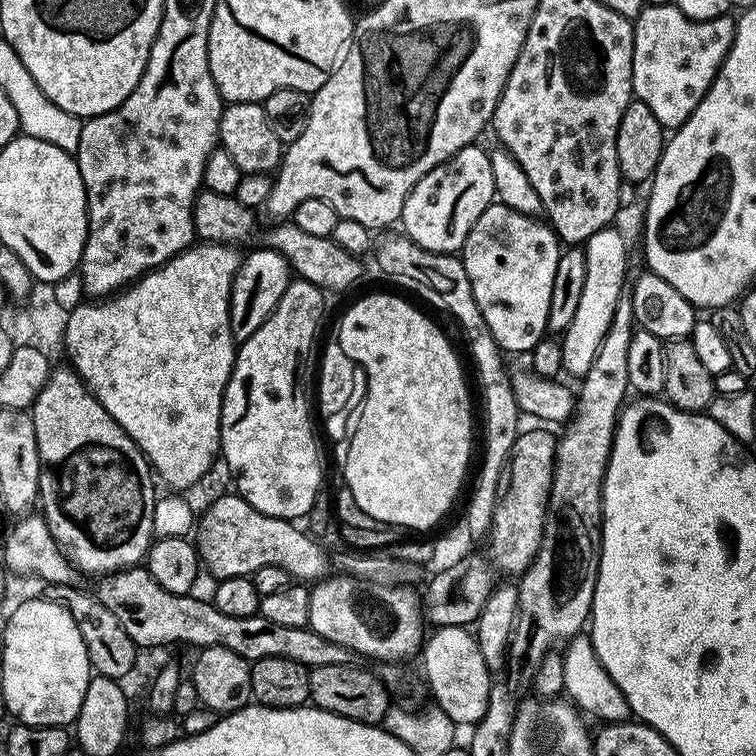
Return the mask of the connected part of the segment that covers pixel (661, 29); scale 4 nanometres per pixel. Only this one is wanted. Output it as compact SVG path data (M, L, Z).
M675 3L652 4L642 9L634 20L634 58L632 59L632 91L635 99L646 102L666 130L675 130L694 114L698 102L716 81L718 70L732 45L734 20L725 14L713 20L691 20L676 8Z

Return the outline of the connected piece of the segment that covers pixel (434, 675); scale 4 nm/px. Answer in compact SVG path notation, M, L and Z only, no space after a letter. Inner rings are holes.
M467 627L437 628L425 639L423 656L422 675L431 699L432 696L436 699L435 707L444 711L457 726L475 726L486 714L488 695L494 683L493 677L488 677L490 669L482 658L475 635Z

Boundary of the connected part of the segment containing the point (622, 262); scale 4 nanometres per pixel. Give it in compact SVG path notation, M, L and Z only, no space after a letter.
M616 226L598 230L598 234L590 234L582 247L586 254L586 283L582 286L578 311L560 340L563 371L576 376L575 378L584 377L590 366L594 366L594 358L602 346L602 338L606 338L606 330L610 330L614 310L618 310L618 298L626 291L626 281L629 279L628 240Z

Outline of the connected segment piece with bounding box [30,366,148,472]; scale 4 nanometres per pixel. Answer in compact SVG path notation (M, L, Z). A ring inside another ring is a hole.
M53 367L48 381L32 403L30 415L34 422L34 438L38 442L41 465L58 462L70 450L86 442L102 442L114 448L122 448L120 452L128 452L128 460L134 462L134 472L142 462L148 462L139 446L122 430L122 426L118 426L118 422L114 422L114 418L110 418L102 402L98 402L96 395L84 385L84 380L71 367Z

